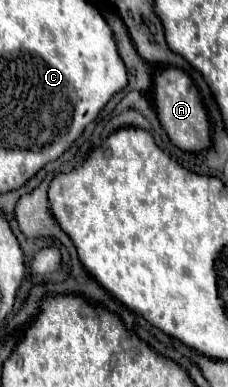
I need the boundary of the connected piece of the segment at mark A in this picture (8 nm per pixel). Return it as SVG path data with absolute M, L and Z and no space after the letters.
M164 68L154 76L154 100L156 100L156 112L158 118L168 132L170 140L186 150L186 152L206 152L212 146L210 138L210 120L208 112L202 104L200 92L194 84L194 80L180 68Z

